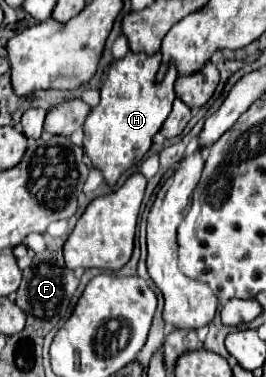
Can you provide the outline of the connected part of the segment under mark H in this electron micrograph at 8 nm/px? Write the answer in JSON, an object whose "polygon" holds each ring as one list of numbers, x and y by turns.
{"polygon":[[126,53,124,59,114,61,108,69,108,77,100,87,100,103,88,113,84,121,84,149,94,167,104,173,104,179,114,185,118,177,136,161,140,161,152,145,152,137,166,121,174,95,176,67,170,61,162,83,156,81,156,73,162,65,162,53,152,57]]}

